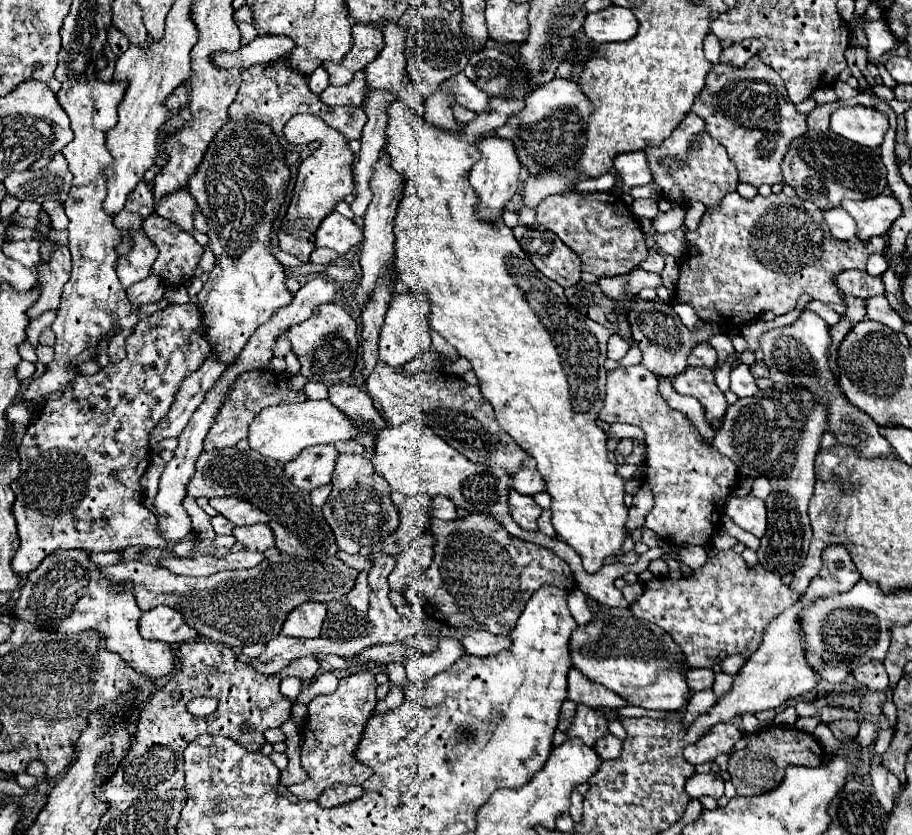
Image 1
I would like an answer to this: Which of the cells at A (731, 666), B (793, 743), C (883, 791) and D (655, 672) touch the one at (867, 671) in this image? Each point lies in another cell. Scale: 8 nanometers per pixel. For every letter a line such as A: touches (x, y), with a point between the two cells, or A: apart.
A: apart
B: apart
C: apart
D: apart

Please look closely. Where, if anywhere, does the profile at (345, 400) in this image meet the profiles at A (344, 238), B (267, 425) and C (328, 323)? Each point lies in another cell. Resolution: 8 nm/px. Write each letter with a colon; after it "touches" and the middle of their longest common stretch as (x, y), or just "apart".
A: apart
B: touches (348, 416)
C: touches (337, 382)

